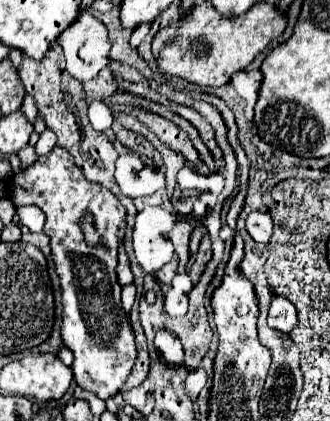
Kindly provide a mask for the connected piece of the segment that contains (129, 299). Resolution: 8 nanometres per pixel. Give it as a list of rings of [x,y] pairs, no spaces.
[[[134,284],[122,288],[122,310],[124,310],[124,312],[130,312],[130,308],[132,308],[132,304],[134,304],[134,296],[136,296]]]

